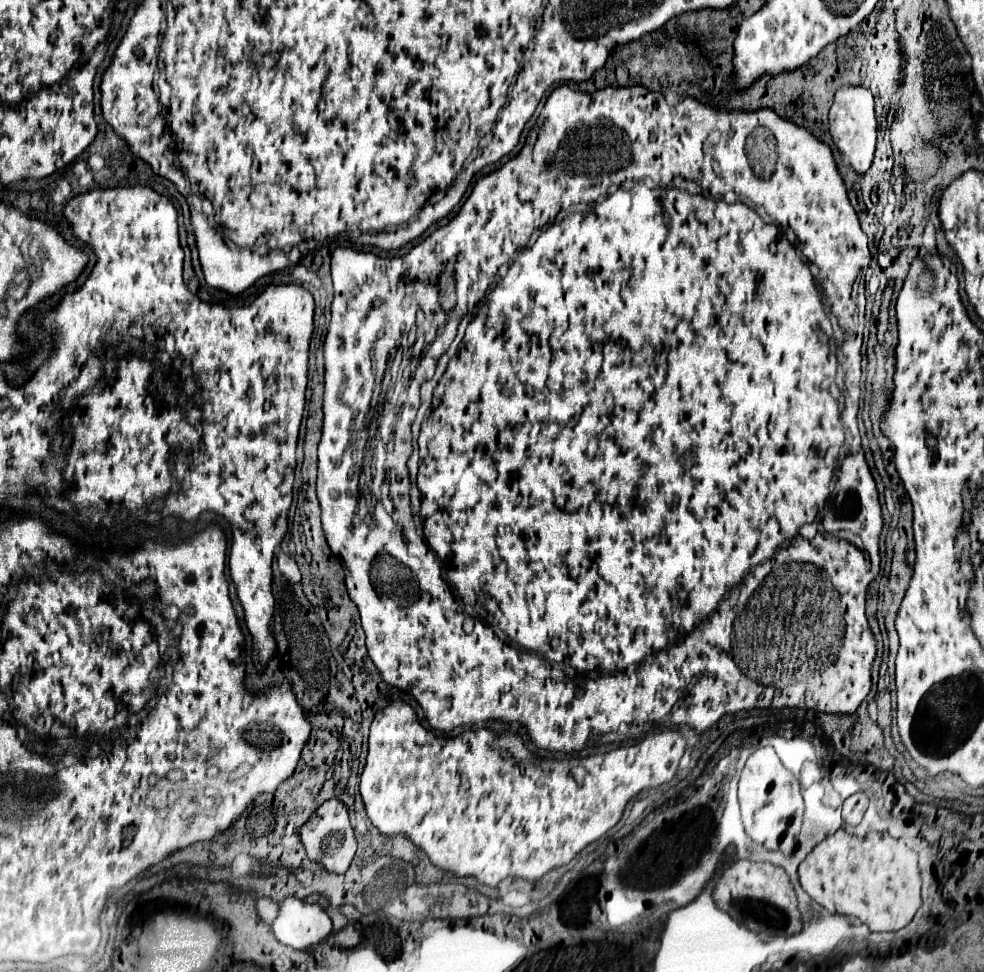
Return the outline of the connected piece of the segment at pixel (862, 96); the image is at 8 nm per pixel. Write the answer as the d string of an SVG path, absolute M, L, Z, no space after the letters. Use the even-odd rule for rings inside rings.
M842 86L838 88L834 102L830 106L830 134L838 150L850 160L858 174L868 172L874 150L876 150L876 114L872 92L864 86Z

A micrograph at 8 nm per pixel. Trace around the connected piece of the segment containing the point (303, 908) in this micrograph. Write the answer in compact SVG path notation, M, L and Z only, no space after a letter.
M290 896L282 902L272 930L282 944L306 950L330 936L332 920L320 904L306 904Z

